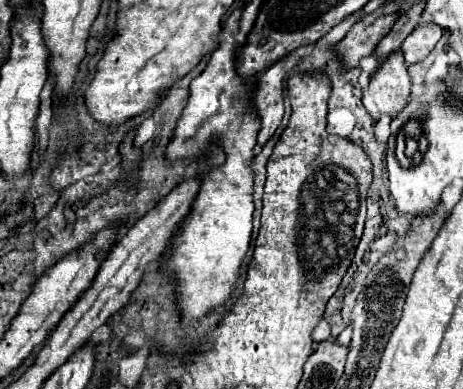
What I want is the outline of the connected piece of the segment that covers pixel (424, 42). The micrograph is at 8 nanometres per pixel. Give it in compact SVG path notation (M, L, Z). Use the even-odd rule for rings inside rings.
M419 24L403 42L403 52L405 52L405 60L407 64L415 64L421 62L429 56L429 52L435 48L435 44L439 42L443 30L437 24Z

